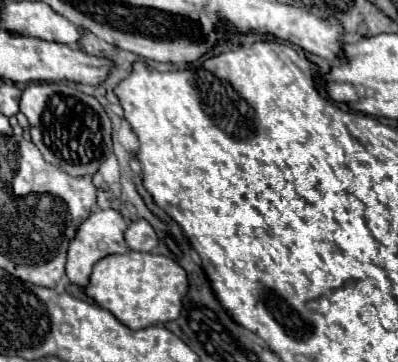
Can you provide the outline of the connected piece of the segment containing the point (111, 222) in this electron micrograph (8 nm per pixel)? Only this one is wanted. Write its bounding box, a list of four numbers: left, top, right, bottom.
[67,208,127,286]

